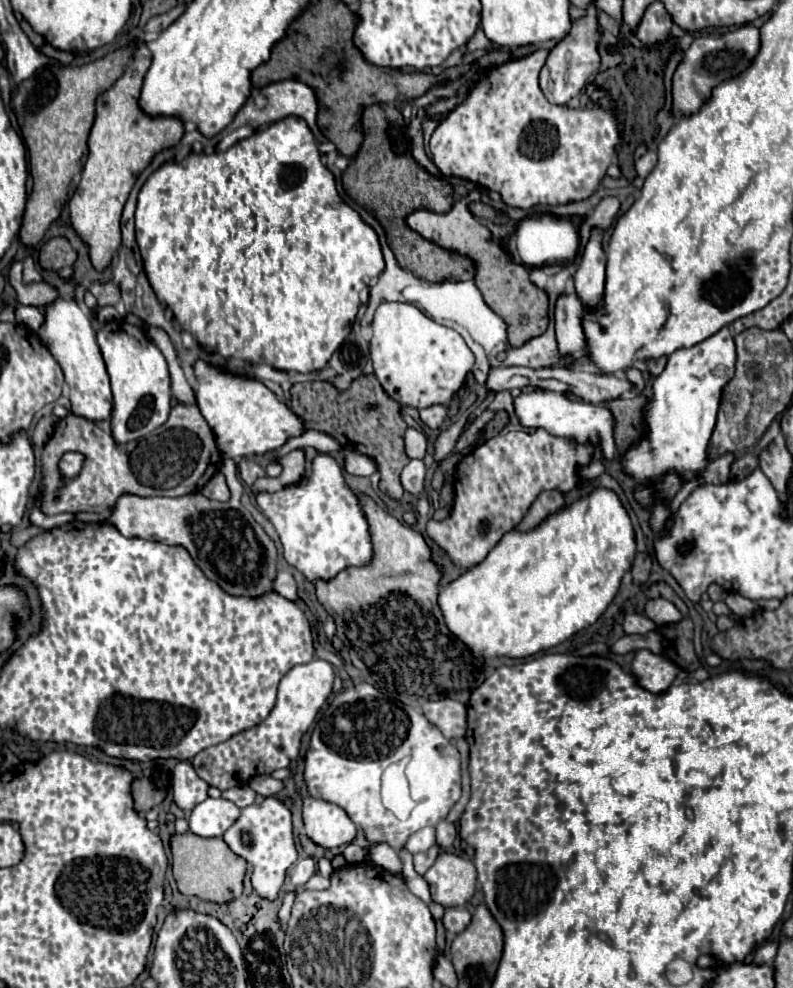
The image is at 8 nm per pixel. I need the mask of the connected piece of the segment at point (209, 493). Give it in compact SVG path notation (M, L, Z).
M222 473L214 475L214 479L210 479L210 483L206 483L206 487L200 493L208 499L214 499L214 501L228 501L230 499L230 491L228 491L228 485L226 485L226 479Z

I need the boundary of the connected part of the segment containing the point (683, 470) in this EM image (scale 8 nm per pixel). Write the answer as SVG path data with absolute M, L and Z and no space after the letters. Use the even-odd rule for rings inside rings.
M724 327L718 335L704 339L688 349L678 349L668 357L664 373L654 381L654 395L644 407L644 423L648 431L638 443L620 455L624 473L634 477L640 485L652 487L652 507L650 507L650 529L656 537L668 537L668 521L674 517L670 501L660 495L658 481L664 475L678 473L684 475L682 483L700 477L700 473L710 465L710 439L716 427L716 413L722 397L724 385L734 377L736 347L730 329Z

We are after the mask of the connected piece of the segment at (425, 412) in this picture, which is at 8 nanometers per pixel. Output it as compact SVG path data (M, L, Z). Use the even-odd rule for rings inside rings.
M432 405L426 409L420 409L420 419L430 427L430 429L438 429L442 425L446 417L446 407L444 405Z

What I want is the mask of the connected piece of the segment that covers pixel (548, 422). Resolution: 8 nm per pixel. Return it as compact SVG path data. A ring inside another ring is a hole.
M534 389L530 393L520 393L514 399L514 413L520 421L522 427L526 429L546 429L550 435L556 437L568 437L574 439L576 443L594 443L598 445L598 439L602 439L602 449L604 449L604 457L612 459L614 457L614 437L612 437L612 429L614 423L610 423L610 411L606 411L606 407L602 405L592 405L592 403L578 403L568 399L564 393L556 393L556 391L548 391L548 389Z

